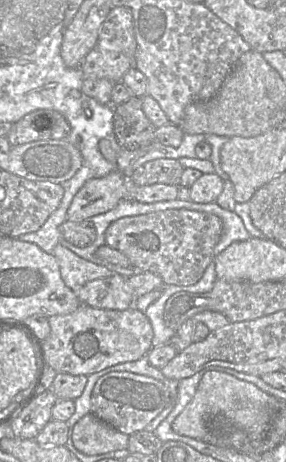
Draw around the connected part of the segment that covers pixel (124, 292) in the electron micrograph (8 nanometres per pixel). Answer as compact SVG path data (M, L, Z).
M61 244L54 248L53 254L58 261L64 283L74 292L81 304L109 310L126 310L134 307L137 298L126 277L79 257Z

